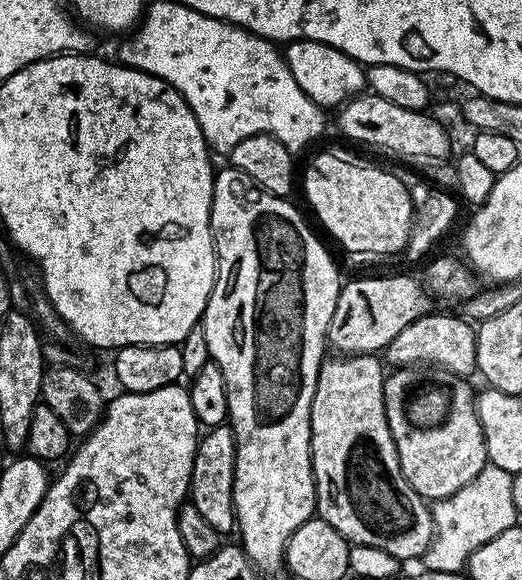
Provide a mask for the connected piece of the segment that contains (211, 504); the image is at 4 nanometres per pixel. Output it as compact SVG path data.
M229 424L206 429L198 438L196 455L190 476L189 504L200 511L201 518L221 535L235 532L238 520L234 510L234 467L236 465L236 443Z

